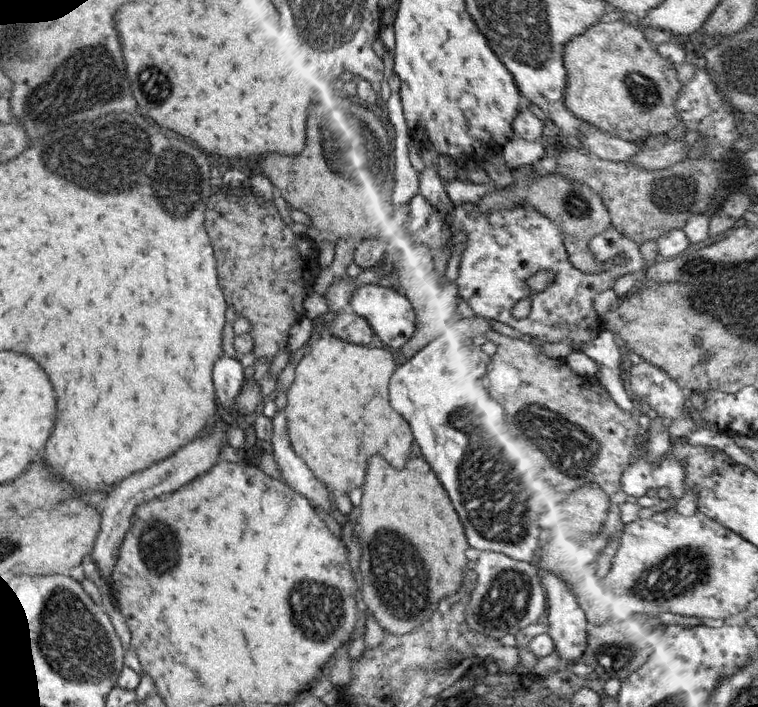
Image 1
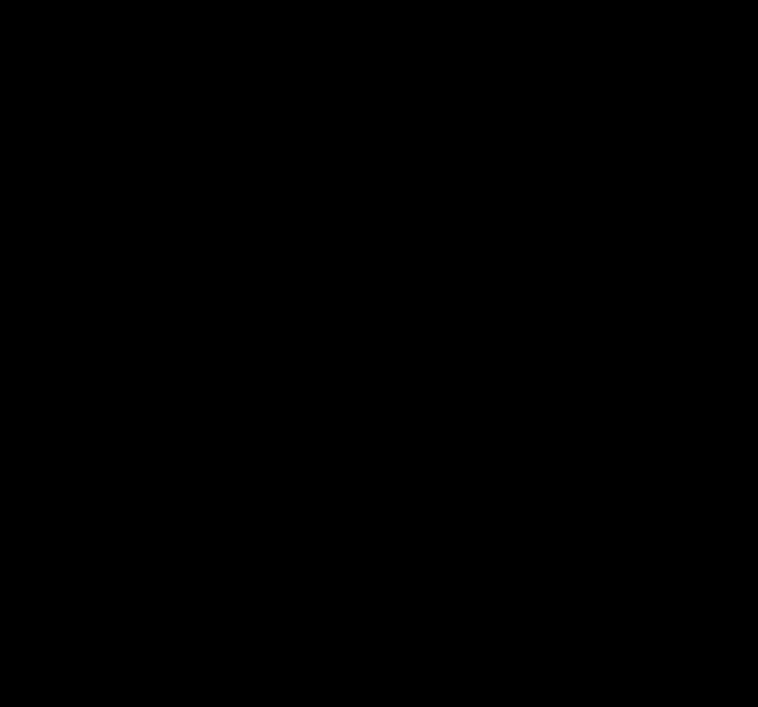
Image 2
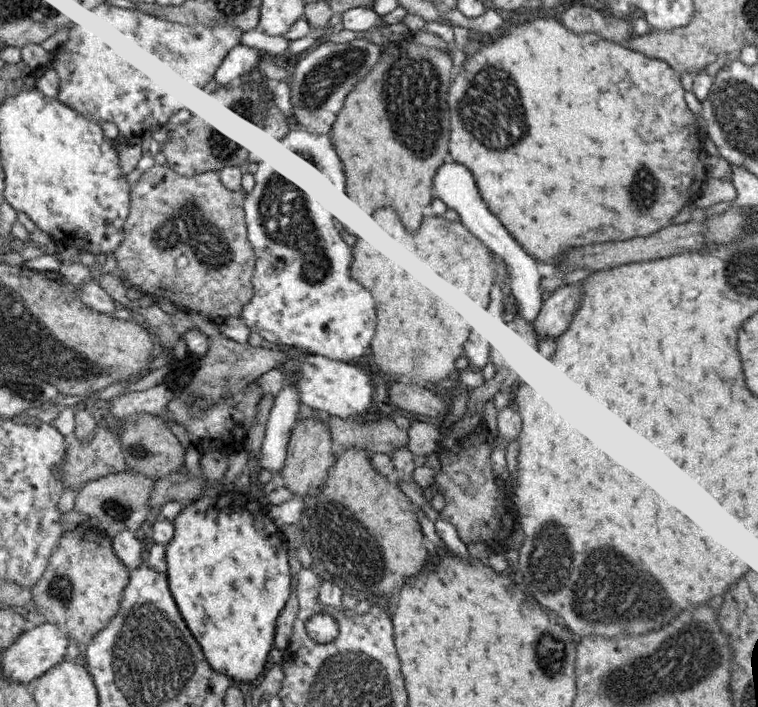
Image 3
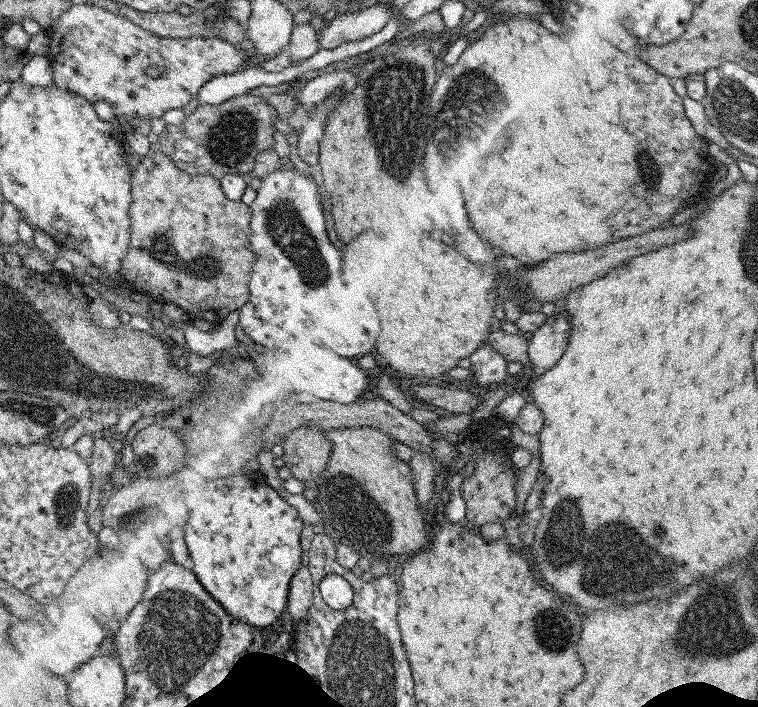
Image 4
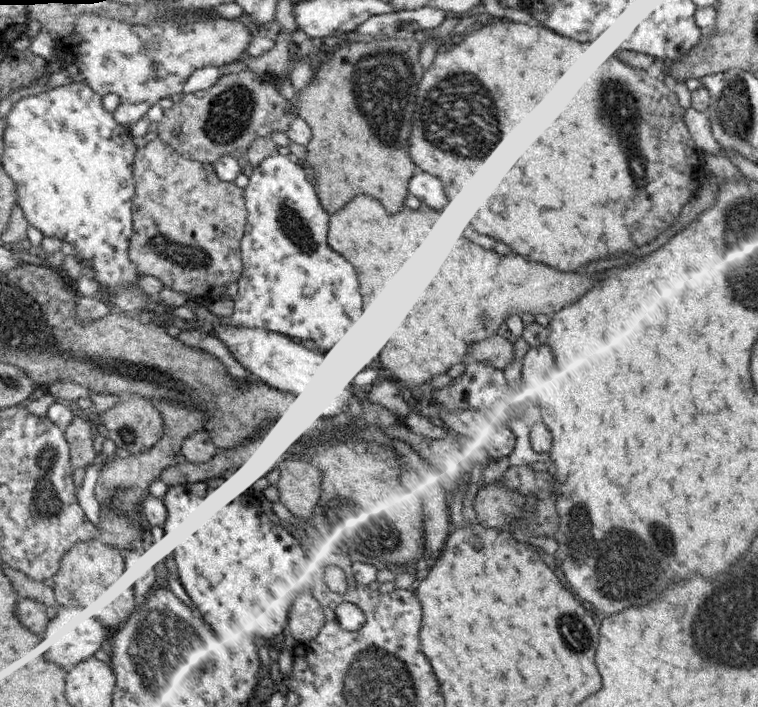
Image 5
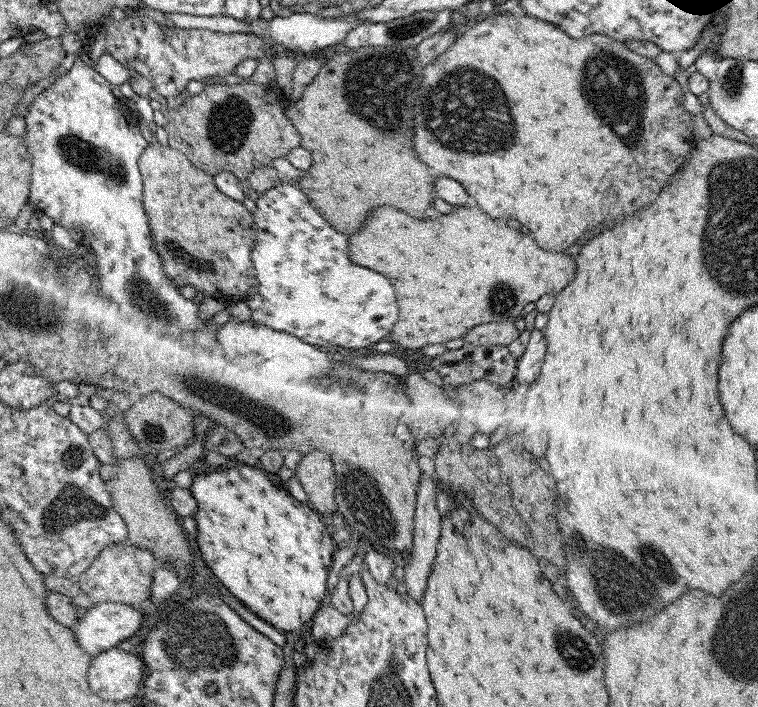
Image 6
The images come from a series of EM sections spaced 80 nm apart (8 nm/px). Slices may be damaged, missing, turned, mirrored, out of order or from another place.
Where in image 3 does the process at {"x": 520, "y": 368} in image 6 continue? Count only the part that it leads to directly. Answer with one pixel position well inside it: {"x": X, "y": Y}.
{"x": 557, "y": 312}

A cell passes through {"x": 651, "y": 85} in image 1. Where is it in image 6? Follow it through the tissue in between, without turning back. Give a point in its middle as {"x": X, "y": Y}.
{"x": 120, "y": 575}

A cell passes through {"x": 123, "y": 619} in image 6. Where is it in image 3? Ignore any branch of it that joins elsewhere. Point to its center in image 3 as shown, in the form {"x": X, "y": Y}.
{"x": 40, "y": 648}

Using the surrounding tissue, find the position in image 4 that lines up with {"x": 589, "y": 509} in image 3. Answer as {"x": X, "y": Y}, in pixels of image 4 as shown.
{"x": 603, "y": 491}

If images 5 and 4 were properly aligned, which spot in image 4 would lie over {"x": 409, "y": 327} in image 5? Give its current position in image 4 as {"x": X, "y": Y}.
{"x": 402, "y": 322}

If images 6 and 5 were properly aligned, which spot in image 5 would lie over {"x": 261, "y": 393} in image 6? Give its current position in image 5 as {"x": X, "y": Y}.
{"x": 234, "y": 394}

